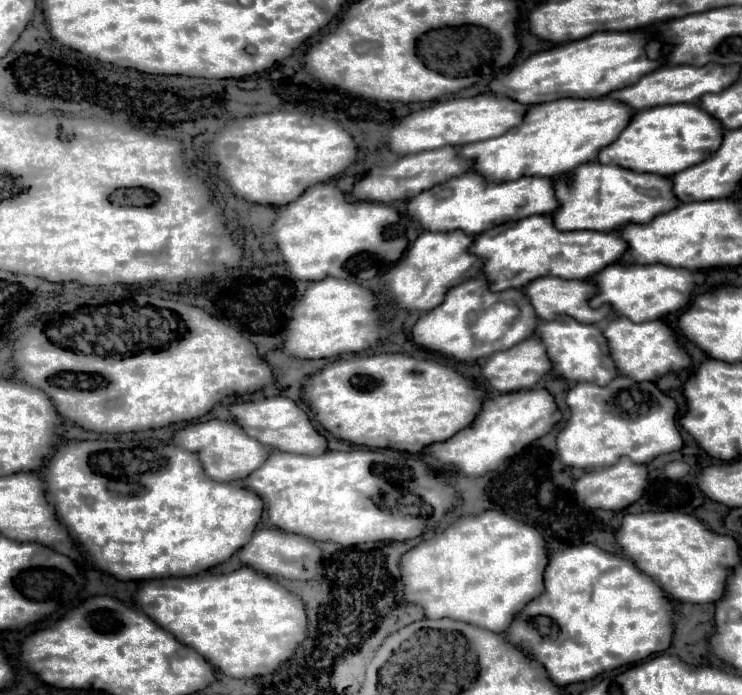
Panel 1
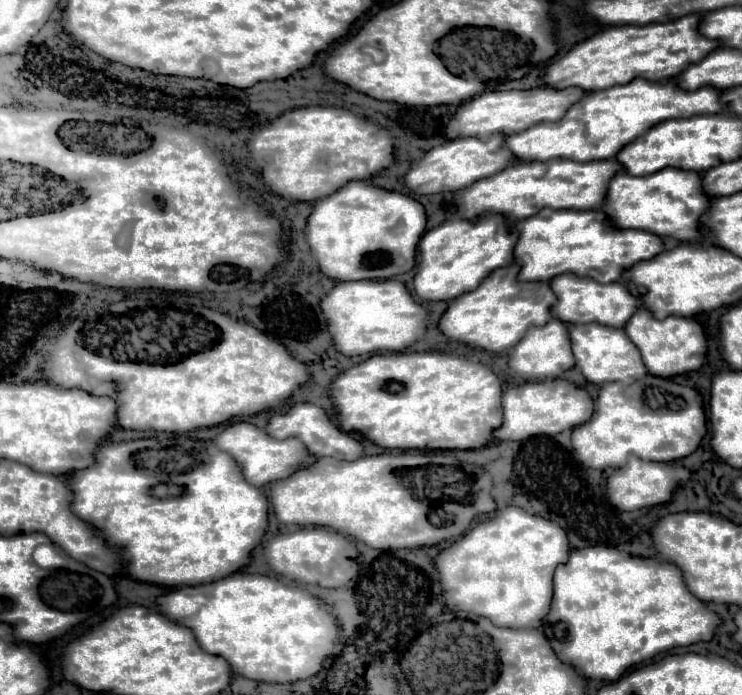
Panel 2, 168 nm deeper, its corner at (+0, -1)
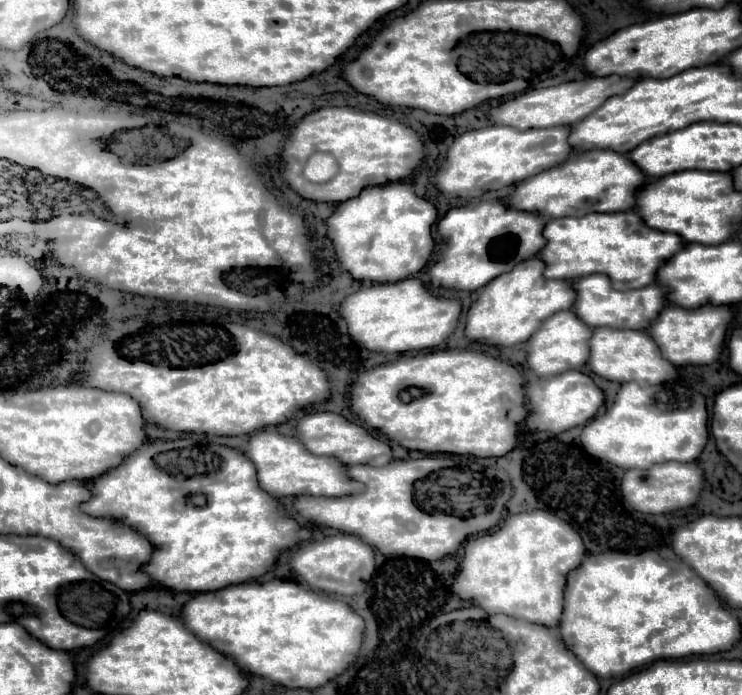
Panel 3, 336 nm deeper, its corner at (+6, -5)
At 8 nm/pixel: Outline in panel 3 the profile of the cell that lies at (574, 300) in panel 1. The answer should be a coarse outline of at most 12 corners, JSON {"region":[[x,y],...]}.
{"region":[[607,275],[571,281],[587,327],[645,329],[665,307],[659,285],[617,291]]}

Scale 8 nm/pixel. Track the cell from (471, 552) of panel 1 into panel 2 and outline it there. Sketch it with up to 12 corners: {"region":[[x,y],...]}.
{"region":[[505,507],[435,565],[451,611],[541,627],[557,523]]}

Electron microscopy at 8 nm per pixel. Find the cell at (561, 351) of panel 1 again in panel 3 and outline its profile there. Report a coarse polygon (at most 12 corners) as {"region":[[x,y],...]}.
{"region":[[593,329],[587,367],[605,381],[675,379],[645,331]]}

